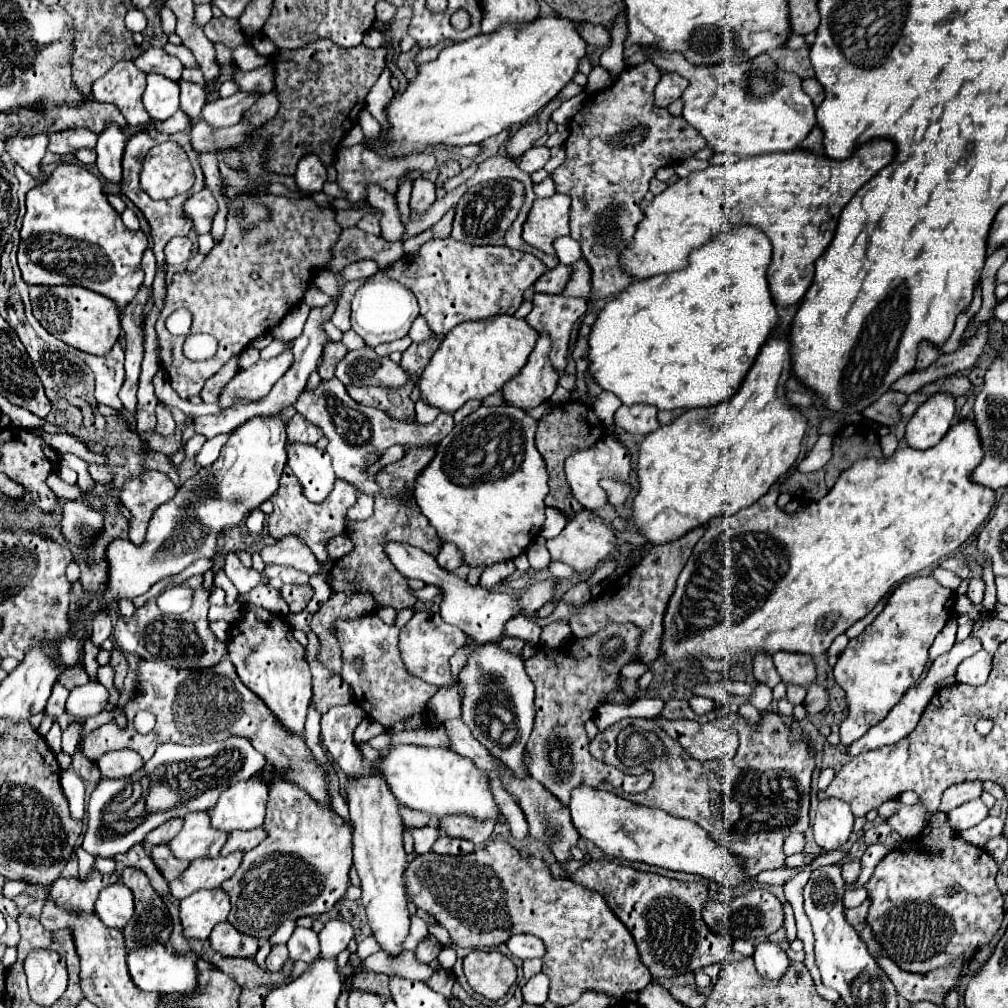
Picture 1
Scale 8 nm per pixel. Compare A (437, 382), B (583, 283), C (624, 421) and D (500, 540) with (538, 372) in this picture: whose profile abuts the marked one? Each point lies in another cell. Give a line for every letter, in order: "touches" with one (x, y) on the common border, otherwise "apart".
A: touches (524, 363)
B: apart
C: apart
D: touches (515, 406)

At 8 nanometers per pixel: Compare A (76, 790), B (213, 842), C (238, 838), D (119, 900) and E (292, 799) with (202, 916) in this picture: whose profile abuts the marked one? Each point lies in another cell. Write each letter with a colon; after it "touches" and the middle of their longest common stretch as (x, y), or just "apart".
A: apart
B: apart
C: apart
D: apart
E: touches (228, 900)

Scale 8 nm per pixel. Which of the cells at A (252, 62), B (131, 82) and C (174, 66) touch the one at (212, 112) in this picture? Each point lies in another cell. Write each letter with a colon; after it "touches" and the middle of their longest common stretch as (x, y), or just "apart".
A: apart
B: apart
C: apart

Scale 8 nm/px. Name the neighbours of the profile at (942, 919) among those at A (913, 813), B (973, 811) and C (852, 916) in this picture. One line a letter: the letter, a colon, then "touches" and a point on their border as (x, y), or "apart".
A: touches (925, 826)
B: touches (948, 824)
C: touches (868, 909)

